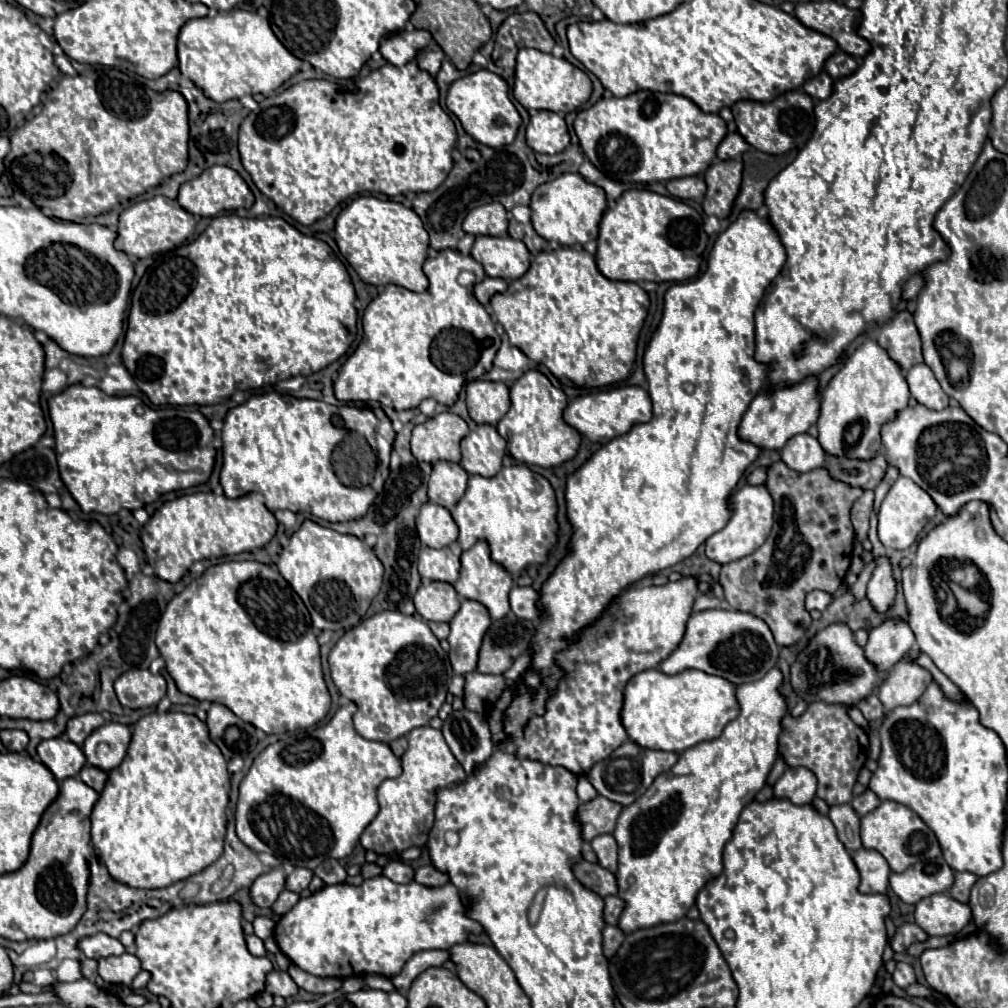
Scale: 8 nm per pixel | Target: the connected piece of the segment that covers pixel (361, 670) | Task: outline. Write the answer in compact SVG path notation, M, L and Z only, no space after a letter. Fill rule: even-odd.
M391 610L373 614L371 618L345 632L329 654L329 668L339 692L357 704L357 712L353 716L355 730L367 740L377 740L385 744L409 734L413 728L427 726L429 720L437 716L447 696L449 676L453 674L447 652L441 648L427 622Z

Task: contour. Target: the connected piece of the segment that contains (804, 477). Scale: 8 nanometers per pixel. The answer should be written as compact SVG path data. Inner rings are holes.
M781 460L773 462L767 468L765 488L769 490L775 502L775 526L765 544L751 556L721 566L719 584L723 586L725 600L729 602L731 608L759 616L769 624L779 646L791 646L805 634L805 630L811 624L811 616L805 610L805 596L811 590L825 590L833 594L849 570L851 550L855 542L849 510L851 504L863 494L863 490L857 490L857 486L845 486L845 482L829 478L829 472L825 468L815 468L811 472L801 474L789 470Z

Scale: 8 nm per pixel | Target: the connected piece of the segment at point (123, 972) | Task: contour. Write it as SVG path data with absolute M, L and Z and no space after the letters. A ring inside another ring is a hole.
M129 952L121 956L107 956L99 958L99 976L109 984L125 984L131 986L133 978L141 970L141 962L137 968L137 958Z

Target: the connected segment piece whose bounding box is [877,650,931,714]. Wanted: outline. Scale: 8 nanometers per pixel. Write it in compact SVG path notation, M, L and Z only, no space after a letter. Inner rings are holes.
M911 650L903 660L899 660L881 684L877 696L885 708L885 714L897 706L909 706L917 702L917 698L921 698L925 688L931 684L931 674L913 662L917 654L917 650Z

